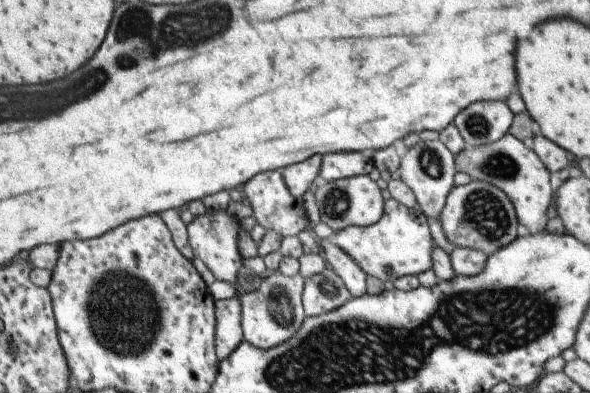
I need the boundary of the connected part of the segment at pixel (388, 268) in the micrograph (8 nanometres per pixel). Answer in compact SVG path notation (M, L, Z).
M393 198L386 200L385 214L378 223L366 227L347 227L334 232L331 239L339 248L348 252L367 274L383 282L394 282L404 276L417 276L431 269L434 263L435 242L428 216L421 206L411 208Z

